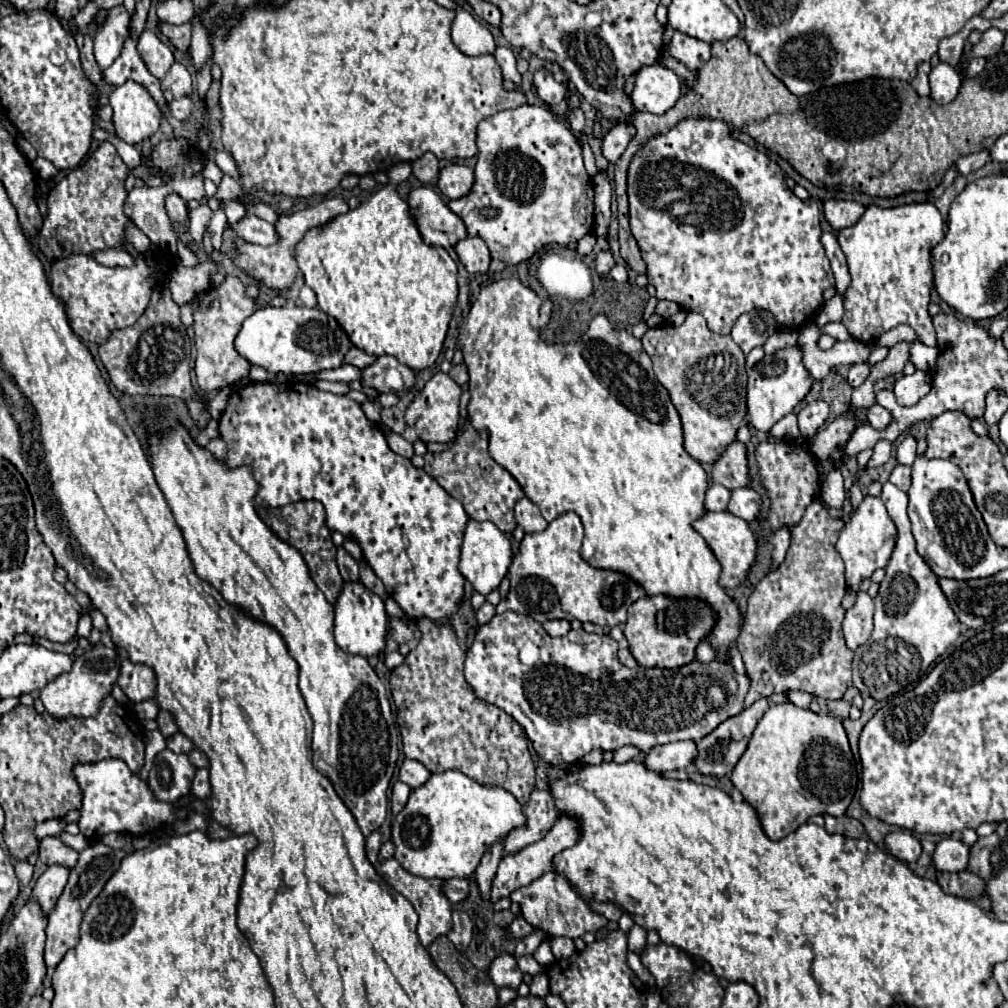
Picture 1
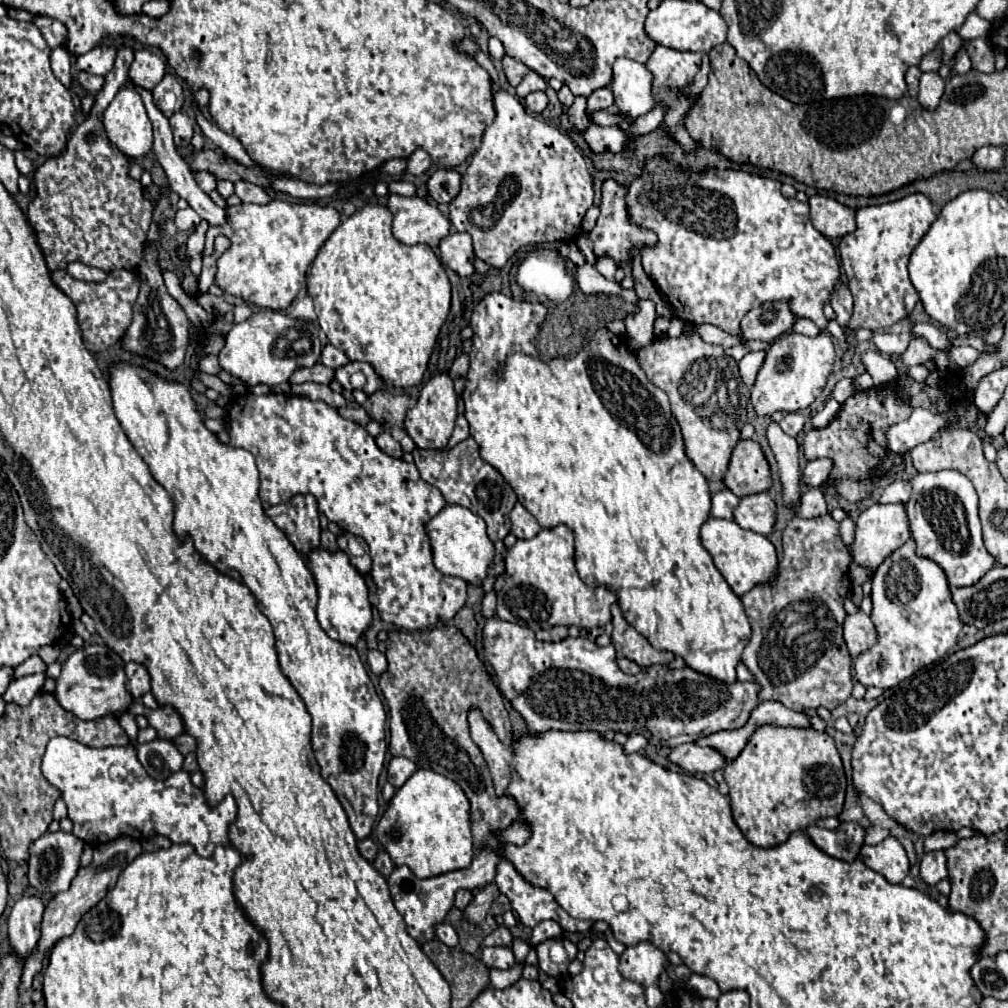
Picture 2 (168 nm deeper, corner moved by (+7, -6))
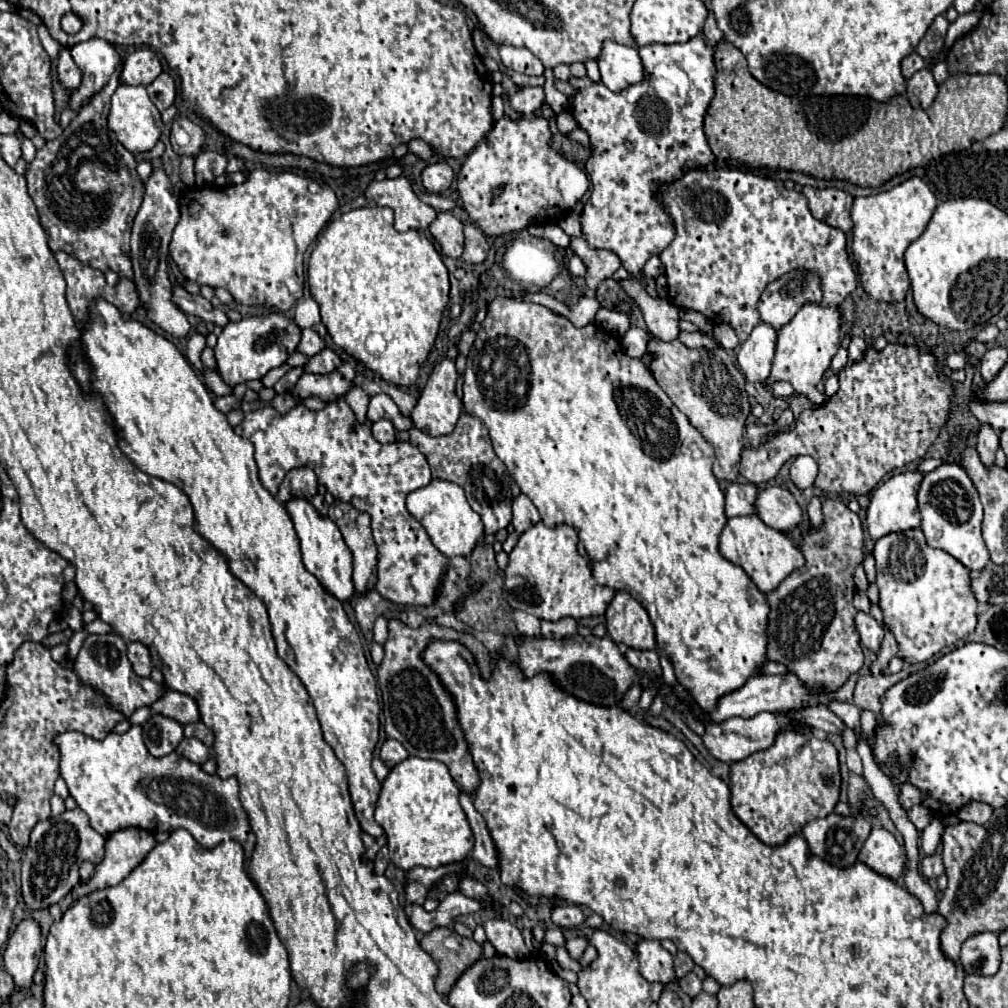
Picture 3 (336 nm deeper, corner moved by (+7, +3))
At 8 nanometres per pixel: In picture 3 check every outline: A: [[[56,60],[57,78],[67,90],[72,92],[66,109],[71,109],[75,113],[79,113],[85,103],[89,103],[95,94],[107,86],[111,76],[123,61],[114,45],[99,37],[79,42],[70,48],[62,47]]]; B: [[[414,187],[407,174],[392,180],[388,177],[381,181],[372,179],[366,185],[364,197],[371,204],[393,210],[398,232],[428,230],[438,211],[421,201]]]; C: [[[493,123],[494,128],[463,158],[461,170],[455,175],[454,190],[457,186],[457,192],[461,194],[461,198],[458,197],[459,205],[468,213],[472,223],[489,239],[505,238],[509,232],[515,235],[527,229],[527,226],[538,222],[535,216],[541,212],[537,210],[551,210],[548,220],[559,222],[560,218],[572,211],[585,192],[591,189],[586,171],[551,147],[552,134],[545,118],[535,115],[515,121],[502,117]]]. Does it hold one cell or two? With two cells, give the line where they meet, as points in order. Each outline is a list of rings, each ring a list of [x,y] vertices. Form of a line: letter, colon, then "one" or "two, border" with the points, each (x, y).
A: two, border (69, 48), (69, 55), (78, 67), (81, 75), (80, 83), (71, 91)
B: one
C: one

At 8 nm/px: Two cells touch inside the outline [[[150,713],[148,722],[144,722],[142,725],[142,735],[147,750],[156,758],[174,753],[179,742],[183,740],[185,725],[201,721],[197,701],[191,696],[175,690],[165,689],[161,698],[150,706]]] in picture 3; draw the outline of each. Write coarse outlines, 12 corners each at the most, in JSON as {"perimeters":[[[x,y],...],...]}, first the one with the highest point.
{"perimeters":[[[175,690],[150,706],[182,724],[201,721],[197,701]],[[150,709],[142,725],[147,750],[161,758],[184,737],[179,722]]]}

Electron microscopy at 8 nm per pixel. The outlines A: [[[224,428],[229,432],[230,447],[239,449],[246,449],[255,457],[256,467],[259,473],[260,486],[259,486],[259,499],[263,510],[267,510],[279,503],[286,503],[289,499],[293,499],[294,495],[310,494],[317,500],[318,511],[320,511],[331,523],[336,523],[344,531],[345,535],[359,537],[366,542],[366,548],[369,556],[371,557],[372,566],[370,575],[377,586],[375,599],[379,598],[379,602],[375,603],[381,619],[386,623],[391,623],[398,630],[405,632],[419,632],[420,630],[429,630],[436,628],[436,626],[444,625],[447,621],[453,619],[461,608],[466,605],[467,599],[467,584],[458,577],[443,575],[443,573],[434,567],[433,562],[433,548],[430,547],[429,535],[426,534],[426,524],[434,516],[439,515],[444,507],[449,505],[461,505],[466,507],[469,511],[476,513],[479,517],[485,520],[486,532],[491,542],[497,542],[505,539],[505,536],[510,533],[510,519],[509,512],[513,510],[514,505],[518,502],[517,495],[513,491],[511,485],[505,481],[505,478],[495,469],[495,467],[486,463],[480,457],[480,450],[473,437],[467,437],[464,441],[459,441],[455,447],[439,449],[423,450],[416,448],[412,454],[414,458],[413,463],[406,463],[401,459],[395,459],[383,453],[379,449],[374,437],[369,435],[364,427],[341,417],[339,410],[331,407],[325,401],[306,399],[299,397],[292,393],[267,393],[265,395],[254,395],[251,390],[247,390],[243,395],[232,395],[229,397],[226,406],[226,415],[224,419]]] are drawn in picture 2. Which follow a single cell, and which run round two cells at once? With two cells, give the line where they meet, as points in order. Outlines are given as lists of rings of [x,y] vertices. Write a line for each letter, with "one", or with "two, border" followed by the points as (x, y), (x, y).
A: two, border (414, 461), (419, 475), (432, 484), (448, 503)

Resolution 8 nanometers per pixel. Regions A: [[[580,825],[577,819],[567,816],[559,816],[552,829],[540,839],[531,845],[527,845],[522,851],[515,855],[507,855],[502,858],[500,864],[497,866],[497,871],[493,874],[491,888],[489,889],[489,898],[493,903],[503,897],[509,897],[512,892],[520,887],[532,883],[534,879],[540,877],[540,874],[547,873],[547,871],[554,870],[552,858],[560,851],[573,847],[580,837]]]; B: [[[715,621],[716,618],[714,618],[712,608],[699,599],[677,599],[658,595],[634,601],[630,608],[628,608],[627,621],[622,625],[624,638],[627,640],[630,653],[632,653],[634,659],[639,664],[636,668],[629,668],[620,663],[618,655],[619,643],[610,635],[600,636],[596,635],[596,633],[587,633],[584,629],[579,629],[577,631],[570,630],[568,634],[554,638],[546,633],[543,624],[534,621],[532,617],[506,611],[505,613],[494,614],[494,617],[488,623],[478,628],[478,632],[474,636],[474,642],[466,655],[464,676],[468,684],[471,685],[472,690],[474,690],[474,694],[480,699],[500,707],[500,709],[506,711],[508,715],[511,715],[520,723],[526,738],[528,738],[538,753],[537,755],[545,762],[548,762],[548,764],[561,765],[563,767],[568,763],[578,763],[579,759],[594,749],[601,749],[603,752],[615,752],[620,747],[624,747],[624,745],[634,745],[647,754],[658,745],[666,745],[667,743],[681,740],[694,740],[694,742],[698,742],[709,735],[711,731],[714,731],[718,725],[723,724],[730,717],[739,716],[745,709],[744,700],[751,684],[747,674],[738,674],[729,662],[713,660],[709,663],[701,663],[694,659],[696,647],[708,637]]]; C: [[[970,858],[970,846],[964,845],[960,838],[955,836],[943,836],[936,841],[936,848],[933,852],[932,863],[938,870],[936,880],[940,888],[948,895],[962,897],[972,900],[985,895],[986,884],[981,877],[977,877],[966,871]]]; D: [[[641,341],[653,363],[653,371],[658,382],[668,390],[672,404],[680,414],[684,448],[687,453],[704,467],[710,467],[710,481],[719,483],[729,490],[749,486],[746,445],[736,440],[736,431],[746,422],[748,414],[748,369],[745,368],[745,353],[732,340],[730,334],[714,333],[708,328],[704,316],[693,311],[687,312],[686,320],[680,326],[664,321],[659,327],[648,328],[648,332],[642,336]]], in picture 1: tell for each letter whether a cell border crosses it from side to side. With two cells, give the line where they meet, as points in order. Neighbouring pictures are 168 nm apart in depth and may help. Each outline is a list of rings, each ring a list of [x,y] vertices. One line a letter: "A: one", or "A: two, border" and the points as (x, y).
A: one
B: two, border (694, 660), (676, 668), (639, 666)
C: two, border (965, 870), (951, 871), (938, 872)
D: two, border (735, 440), (722, 453), (710, 467)

